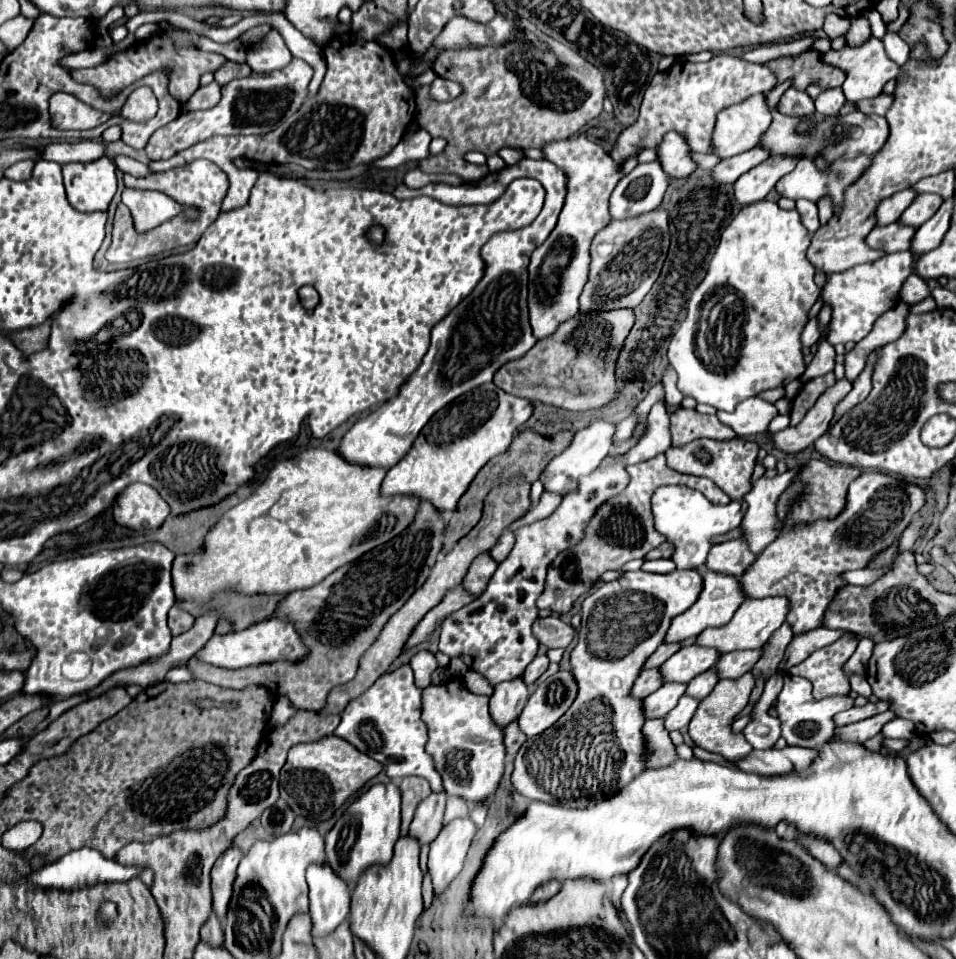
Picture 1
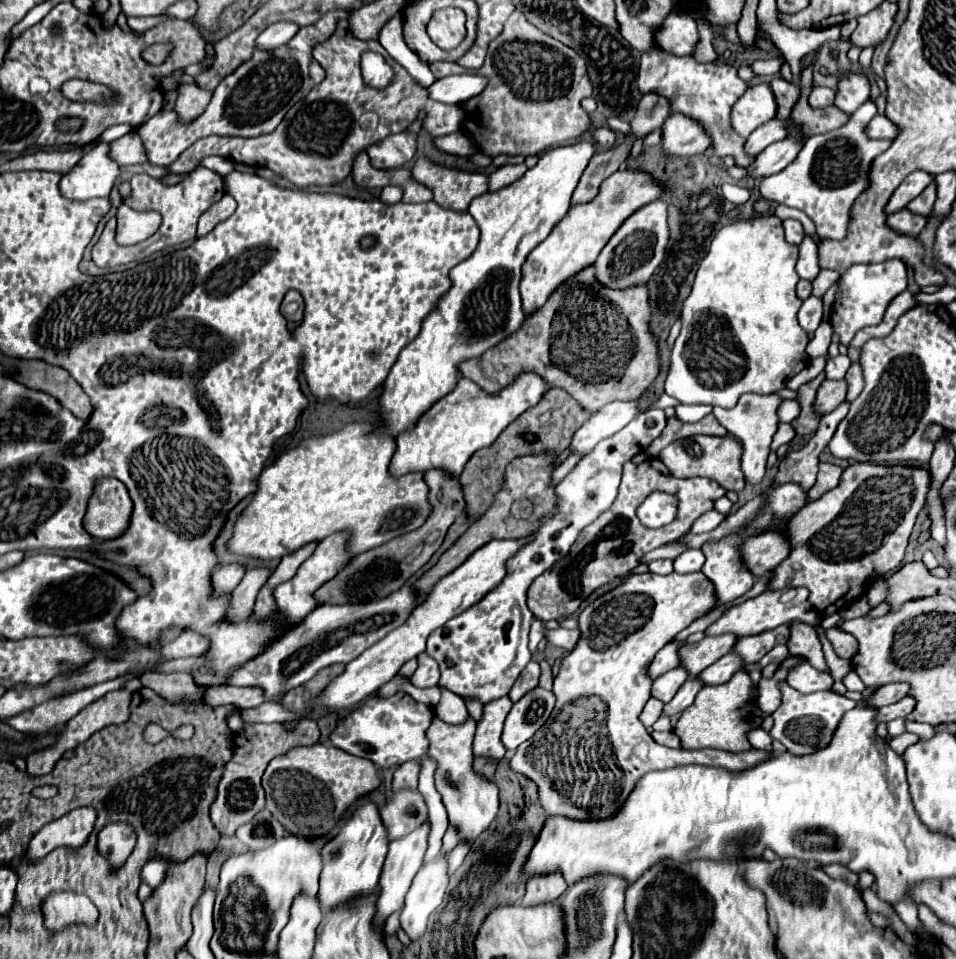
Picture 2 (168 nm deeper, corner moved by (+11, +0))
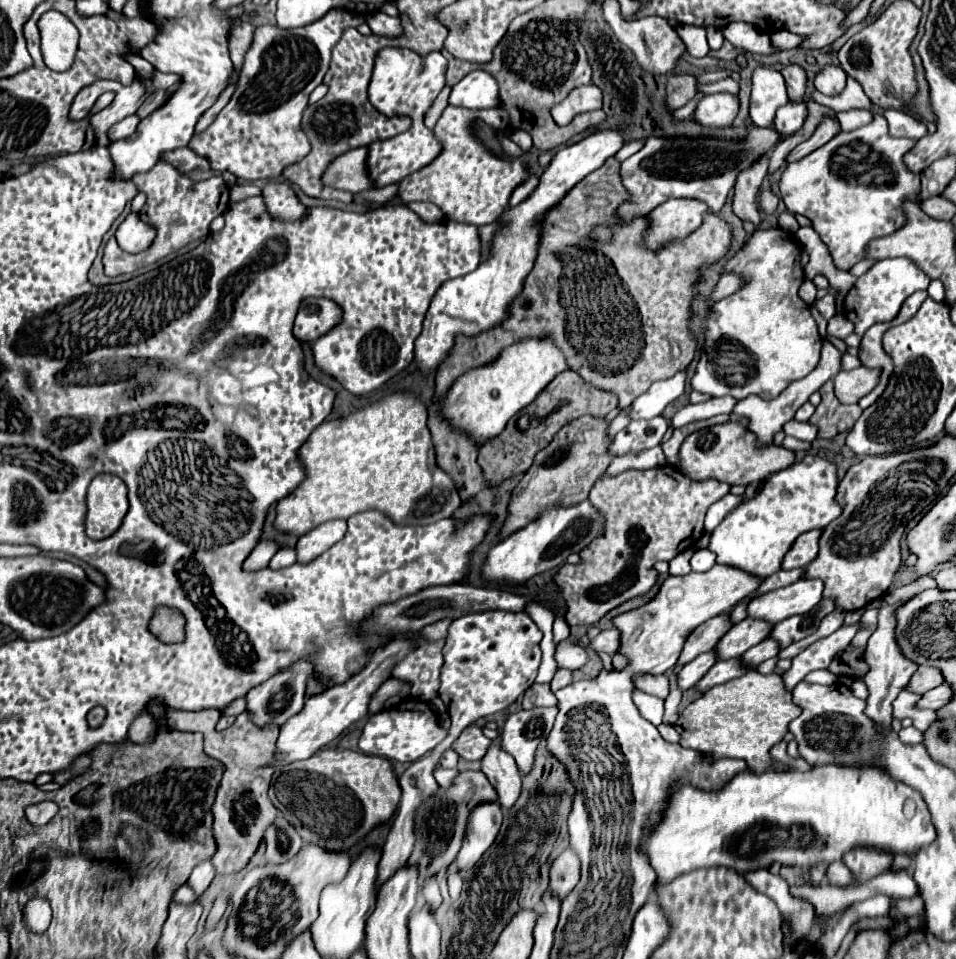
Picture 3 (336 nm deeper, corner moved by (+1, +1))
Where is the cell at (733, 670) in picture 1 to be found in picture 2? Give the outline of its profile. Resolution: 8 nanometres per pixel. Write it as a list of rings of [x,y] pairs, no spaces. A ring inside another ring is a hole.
[[[781,625],[777,629],[759,633],[757,637],[741,637],[741,641],[733,645],[733,653],[741,657],[745,665],[751,665],[751,663],[757,663],[767,651],[771,651],[779,643],[779,639],[781,643],[785,643],[787,637],[789,637],[789,627]]]

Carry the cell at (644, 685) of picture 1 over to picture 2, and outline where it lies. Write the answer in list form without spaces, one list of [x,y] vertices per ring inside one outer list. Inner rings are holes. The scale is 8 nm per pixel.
[[[677,641],[667,643],[667,645],[655,655],[653,663],[649,665],[647,675],[649,675],[651,679],[657,679],[657,677],[661,677],[663,673],[667,673],[667,671],[671,671],[673,667],[677,667],[677,665],[679,665],[679,657],[677,657],[677,649],[679,649],[679,647],[681,647],[681,643],[677,643]]]

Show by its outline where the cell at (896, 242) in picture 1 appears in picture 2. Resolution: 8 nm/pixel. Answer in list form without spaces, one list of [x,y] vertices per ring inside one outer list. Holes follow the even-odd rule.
[[[901,209],[893,215],[887,217],[887,227],[901,233],[901,235],[909,235],[909,237],[917,237],[919,231],[925,227],[927,223],[927,217],[921,217],[921,215],[915,215],[907,209]]]

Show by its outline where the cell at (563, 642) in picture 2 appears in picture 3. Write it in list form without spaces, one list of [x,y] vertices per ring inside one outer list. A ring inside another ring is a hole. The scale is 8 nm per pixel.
[[[615,628],[603,630],[603,632],[599,632],[597,638],[591,640],[591,648],[593,648],[593,650],[599,650],[599,652],[615,654],[615,652],[619,652],[619,646],[621,646],[619,639],[620,632],[617,632]],[[615,646],[617,646],[617,648],[615,648]]]

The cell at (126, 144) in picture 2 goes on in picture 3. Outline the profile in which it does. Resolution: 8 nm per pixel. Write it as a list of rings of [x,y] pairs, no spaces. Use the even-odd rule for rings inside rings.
[[[179,148],[175,152],[167,152],[163,154],[165,160],[171,160],[171,164],[175,164],[175,168],[179,168],[183,174],[195,170],[195,168],[201,168],[201,170],[209,170],[209,164],[207,160],[203,160],[199,154],[195,154],[191,148]]]

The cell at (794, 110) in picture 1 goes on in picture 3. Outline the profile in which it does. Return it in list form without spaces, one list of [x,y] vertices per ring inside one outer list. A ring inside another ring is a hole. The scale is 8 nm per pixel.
[[[789,64],[781,70],[783,78],[785,78],[785,84],[787,84],[787,94],[791,100],[795,102],[801,102],[803,96],[805,96],[805,84],[807,84],[807,74],[801,66],[797,64]]]

